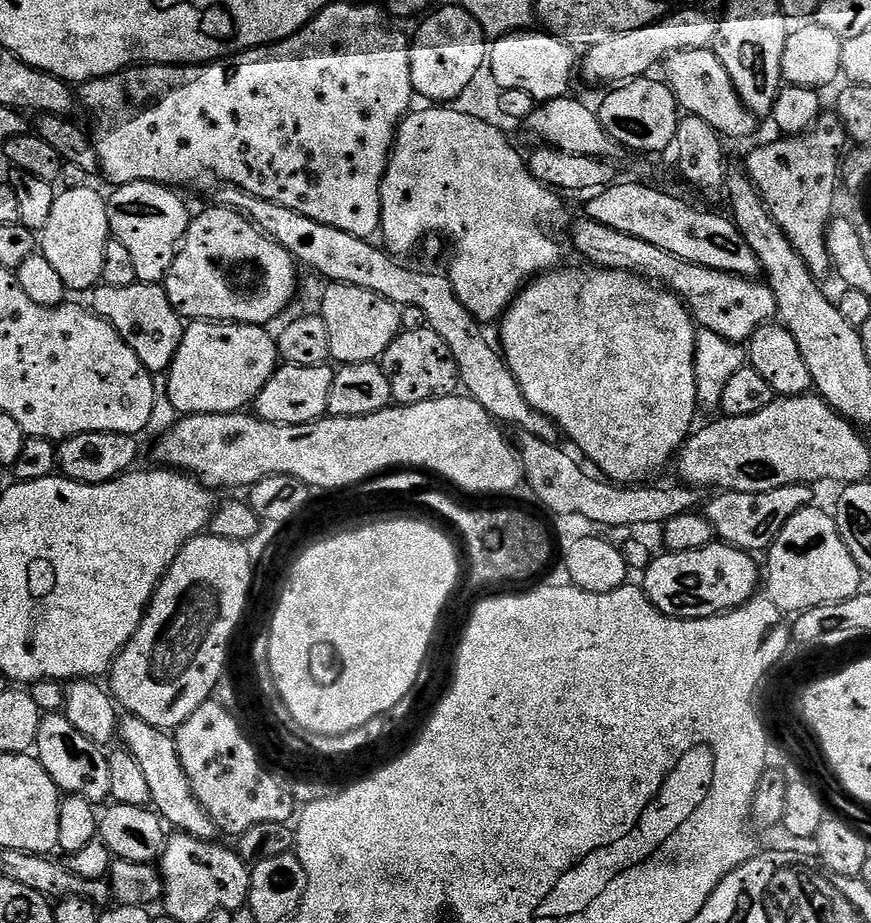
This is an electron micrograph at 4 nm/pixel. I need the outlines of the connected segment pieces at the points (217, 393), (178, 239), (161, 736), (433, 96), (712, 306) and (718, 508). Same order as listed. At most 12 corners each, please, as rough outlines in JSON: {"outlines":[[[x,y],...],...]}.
{"outlines":[[[189,323],[177,412],[247,409],[278,367],[258,324]],[[121,184],[111,239],[136,279],[164,284],[190,211],[171,187]],[[128,714],[118,740],[138,758],[151,807],[173,829],[215,841],[175,739]],[[438,8],[411,37],[410,78],[436,106],[485,67],[482,26]],[[587,218],[589,265],[675,292],[693,321],[743,345],[777,319],[759,279],[691,264]],[[807,484],[726,492],[702,514],[723,543],[763,553],[813,503]]]}

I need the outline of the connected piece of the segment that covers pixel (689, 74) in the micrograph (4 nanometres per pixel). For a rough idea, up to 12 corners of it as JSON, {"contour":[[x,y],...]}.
{"contour":[[711,47],[674,53],[662,76],[687,115],[729,141],[755,134]]}

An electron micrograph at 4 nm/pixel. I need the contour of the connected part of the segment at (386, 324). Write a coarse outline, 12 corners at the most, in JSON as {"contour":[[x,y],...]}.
{"contour":[[329,283],[318,314],[337,365],[379,361],[401,307]]}

